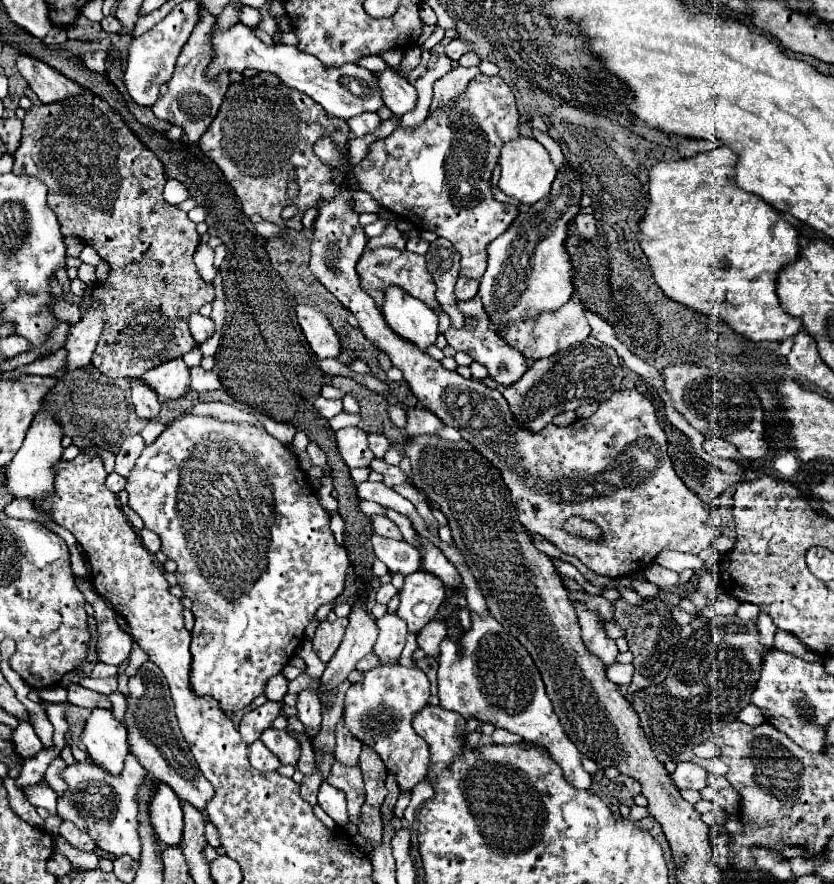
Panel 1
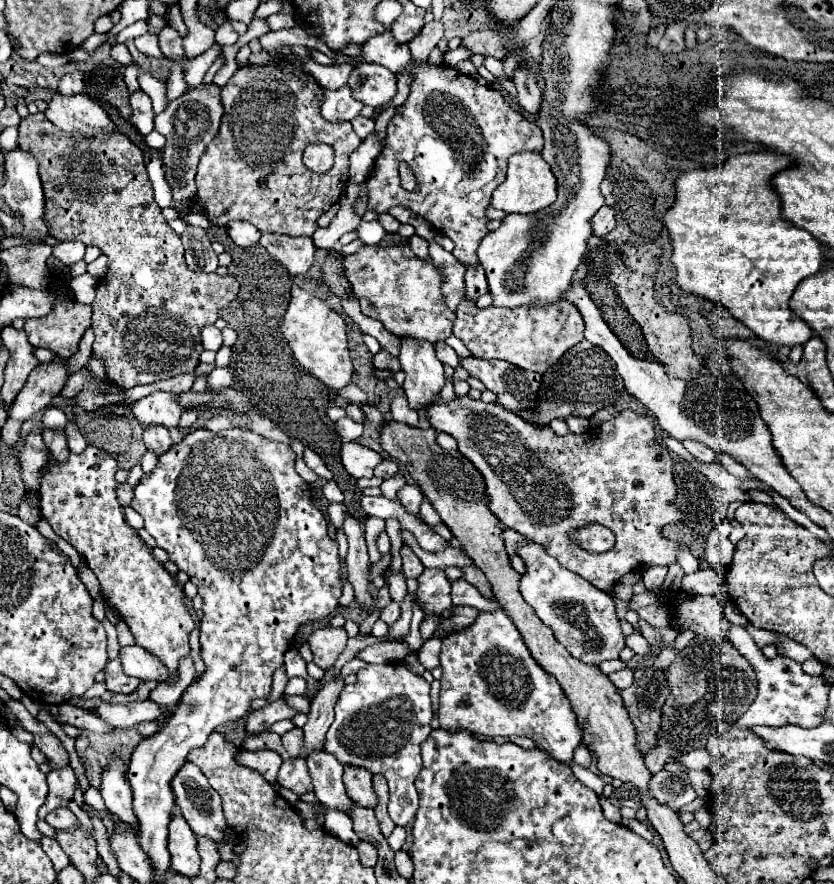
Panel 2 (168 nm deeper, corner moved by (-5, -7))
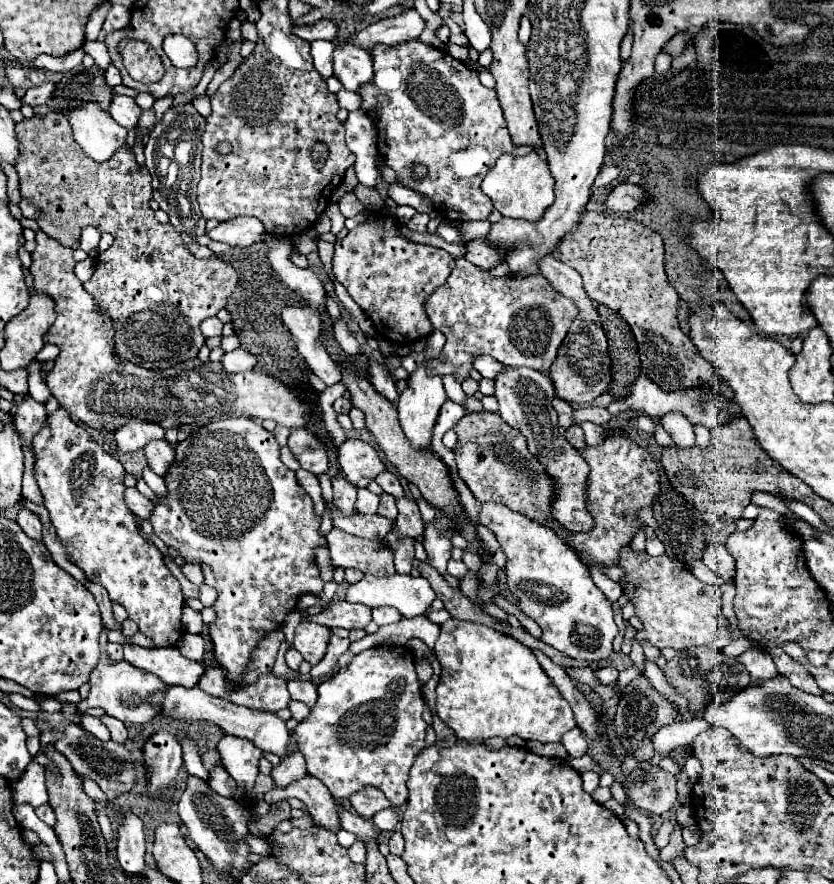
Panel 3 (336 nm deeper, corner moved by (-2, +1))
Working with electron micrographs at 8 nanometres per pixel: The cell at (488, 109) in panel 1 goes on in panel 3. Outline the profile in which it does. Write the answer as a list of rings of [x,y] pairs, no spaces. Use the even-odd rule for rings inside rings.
[[[419,40],[401,42],[397,46],[375,44],[371,54],[373,54],[375,76],[373,80],[369,80],[369,84],[367,82],[361,84],[357,94],[363,100],[361,108],[369,114],[371,112],[377,114],[375,126],[379,132],[379,142],[377,142],[379,156],[385,160],[389,168],[397,172],[397,178],[403,186],[425,194],[433,202],[433,208],[443,218],[451,222],[485,220],[493,210],[491,200],[479,188],[485,174],[493,168],[499,156],[503,154],[527,156],[533,150],[531,146],[515,146],[511,142],[503,110],[497,100],[497,92],[485,88],[479,82],[477,70],[469,70],[463,62],[445,54],[445,50],[437,50]],[[415,164],[423,164],[427,168],[427,176],[423,176],[421,180],[415,180],[413,176]]]

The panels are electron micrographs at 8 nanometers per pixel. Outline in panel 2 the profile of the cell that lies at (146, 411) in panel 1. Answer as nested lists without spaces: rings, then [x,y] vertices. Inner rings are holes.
[[[154,424],[144,428],[144,442],[156,454],[164,454],[172,446],[172,438],[170,438],[168,428],[166,426],[154,426]]]

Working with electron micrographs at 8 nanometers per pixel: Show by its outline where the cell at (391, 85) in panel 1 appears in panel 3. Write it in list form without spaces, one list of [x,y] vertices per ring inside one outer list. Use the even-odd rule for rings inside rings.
[[[343,44],[333,50],[333,76],[341,80],[345,90],[357,92],[357,88],[373,78],[371,54],[359,46]]]

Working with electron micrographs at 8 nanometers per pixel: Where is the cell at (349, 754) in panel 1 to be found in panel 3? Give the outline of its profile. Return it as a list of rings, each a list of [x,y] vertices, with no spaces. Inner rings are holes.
[[[365,788],[365,792],[357,792],[357,796],[349,798],[349,802],[355,808],[355,812],[363,818],[373,818],[379,810],[391,806],[387,796],[377,788]]]

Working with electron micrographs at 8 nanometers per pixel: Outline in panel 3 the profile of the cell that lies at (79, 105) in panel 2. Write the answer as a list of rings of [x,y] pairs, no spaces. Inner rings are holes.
[[[85,104],[85,106],[77,108],[77,112],[65,112],[65,116],[67,116],[67,120],[73,126],[73,136],[75,136],[77,144],[95,162],[107,162],[107,160],[111,160],[113,154],[127,144],[129,130],[121,128],[107,112],[103,112],[99,108],[99,104]]]

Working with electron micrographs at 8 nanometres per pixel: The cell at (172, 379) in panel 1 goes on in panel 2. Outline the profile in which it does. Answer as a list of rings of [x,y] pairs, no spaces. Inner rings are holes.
[[[158,390],[150,396],[136,400],[132,404],[132,412],[142,426],[164,424],[168,428],[174,428],[178,426],[184,408],[178,404],[178,394],[168,394]]]

